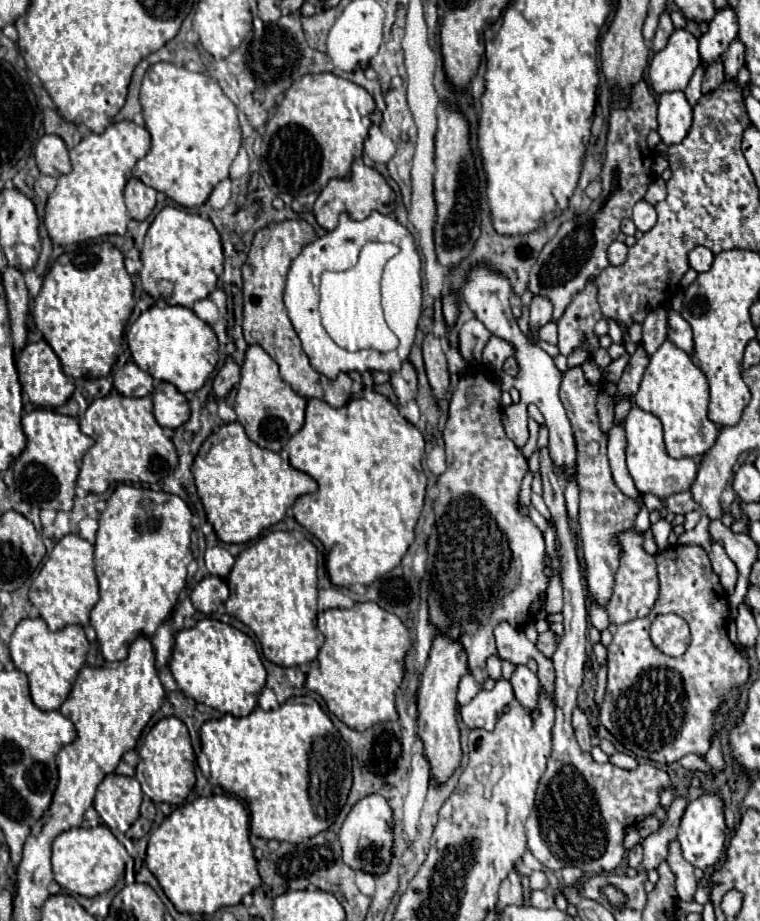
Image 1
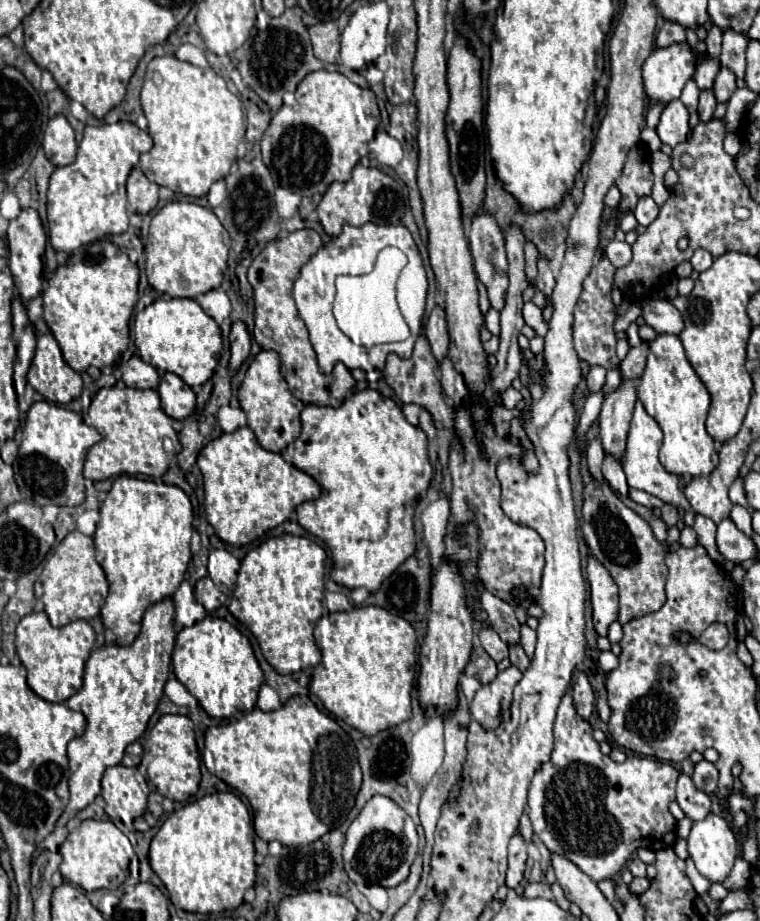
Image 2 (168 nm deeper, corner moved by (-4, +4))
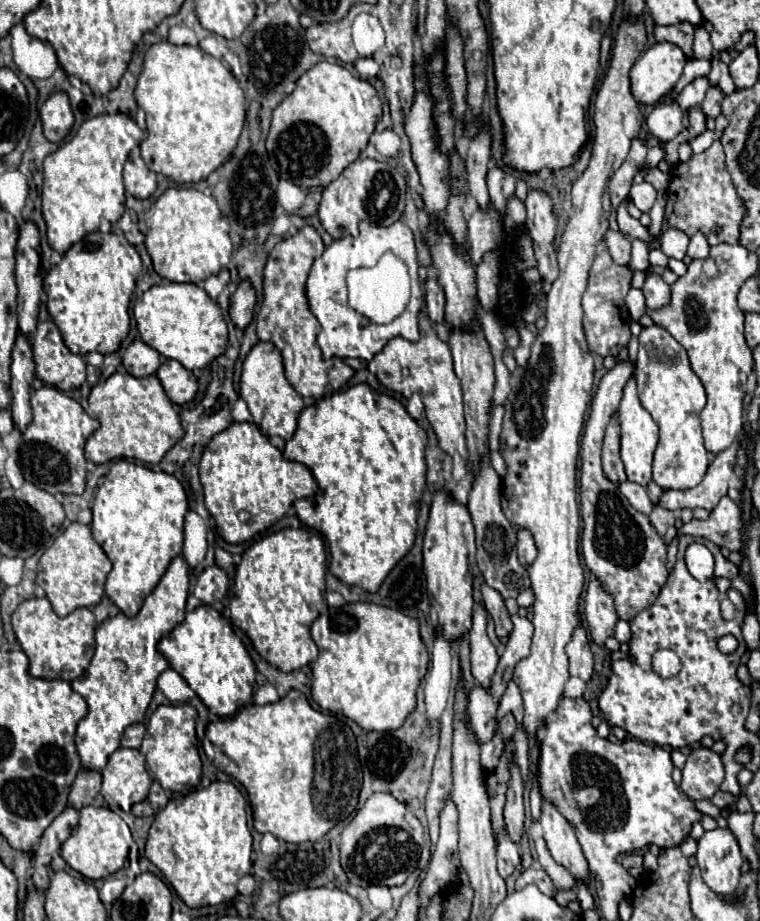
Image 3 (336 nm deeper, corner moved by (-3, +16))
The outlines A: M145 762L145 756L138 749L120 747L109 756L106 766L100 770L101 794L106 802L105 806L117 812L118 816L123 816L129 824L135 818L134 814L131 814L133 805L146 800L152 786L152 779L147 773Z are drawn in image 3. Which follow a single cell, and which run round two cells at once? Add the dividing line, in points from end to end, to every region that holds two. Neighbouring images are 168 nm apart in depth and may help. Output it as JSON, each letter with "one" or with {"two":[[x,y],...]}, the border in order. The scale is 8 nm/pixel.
{"A":"one"}

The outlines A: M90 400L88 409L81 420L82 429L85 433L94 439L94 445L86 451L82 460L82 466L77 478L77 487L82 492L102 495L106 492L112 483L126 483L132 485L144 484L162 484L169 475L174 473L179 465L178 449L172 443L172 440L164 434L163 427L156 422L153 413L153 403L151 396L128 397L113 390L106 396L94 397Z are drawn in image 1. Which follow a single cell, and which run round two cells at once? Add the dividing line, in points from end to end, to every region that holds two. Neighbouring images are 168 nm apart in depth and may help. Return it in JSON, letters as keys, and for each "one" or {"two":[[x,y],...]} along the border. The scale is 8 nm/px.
{"A":"one"}

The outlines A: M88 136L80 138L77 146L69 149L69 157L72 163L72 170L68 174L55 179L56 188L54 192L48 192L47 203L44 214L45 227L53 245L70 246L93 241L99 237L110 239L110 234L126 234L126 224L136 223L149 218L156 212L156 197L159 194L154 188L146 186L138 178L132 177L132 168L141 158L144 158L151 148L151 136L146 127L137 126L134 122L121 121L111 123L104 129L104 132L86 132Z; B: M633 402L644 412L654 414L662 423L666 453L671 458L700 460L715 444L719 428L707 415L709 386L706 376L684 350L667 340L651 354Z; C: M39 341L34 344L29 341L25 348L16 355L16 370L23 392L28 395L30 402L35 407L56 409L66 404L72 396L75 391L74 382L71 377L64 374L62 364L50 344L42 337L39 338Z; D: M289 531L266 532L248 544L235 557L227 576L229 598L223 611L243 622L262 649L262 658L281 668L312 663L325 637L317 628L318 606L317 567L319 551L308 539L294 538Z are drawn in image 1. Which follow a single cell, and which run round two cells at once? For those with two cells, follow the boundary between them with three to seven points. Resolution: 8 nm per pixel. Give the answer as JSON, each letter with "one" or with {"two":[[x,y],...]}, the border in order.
{"A":{"two":[[131,176],[123,188],[126,213],[131,221]]},"B":"one","C":"one","D":"one"}

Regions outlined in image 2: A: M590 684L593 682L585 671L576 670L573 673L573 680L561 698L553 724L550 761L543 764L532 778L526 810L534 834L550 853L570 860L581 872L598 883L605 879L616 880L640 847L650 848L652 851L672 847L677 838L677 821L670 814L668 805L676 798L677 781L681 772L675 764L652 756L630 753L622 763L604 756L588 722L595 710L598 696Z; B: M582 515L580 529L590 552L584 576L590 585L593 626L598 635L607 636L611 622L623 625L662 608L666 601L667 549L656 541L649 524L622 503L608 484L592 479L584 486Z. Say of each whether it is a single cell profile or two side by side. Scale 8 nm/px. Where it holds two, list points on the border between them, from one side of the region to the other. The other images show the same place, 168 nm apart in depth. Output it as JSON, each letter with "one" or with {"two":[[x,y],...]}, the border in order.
{"A":{"two":[[573,678],[572,705],[576,713],[587,721]]},"B":{"two":[[590,553],[607,569],[618,589],[617,620]]}}

